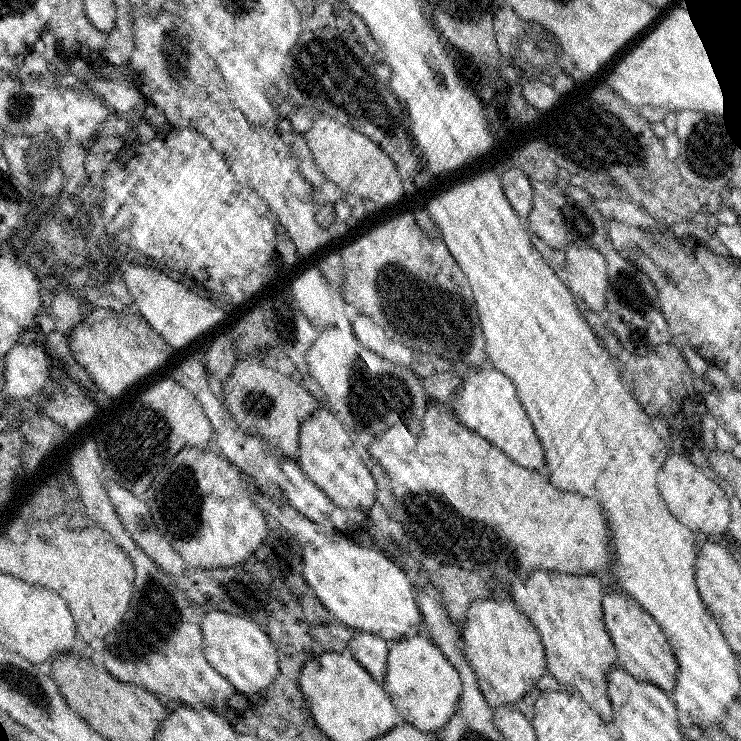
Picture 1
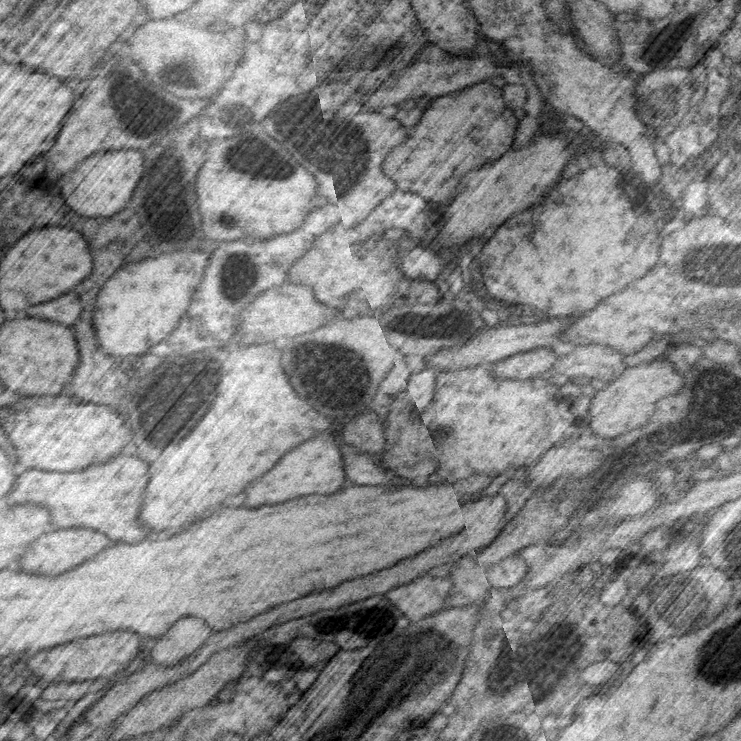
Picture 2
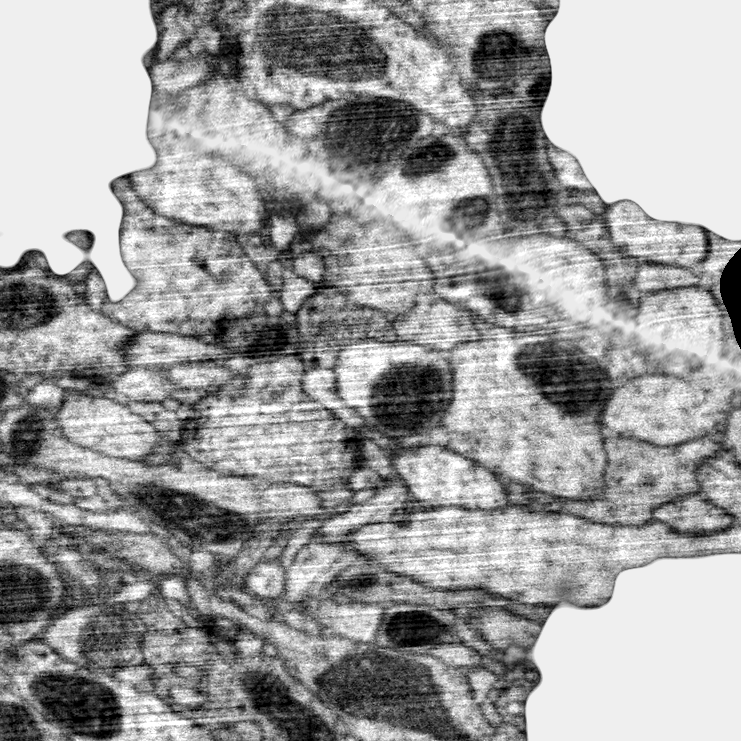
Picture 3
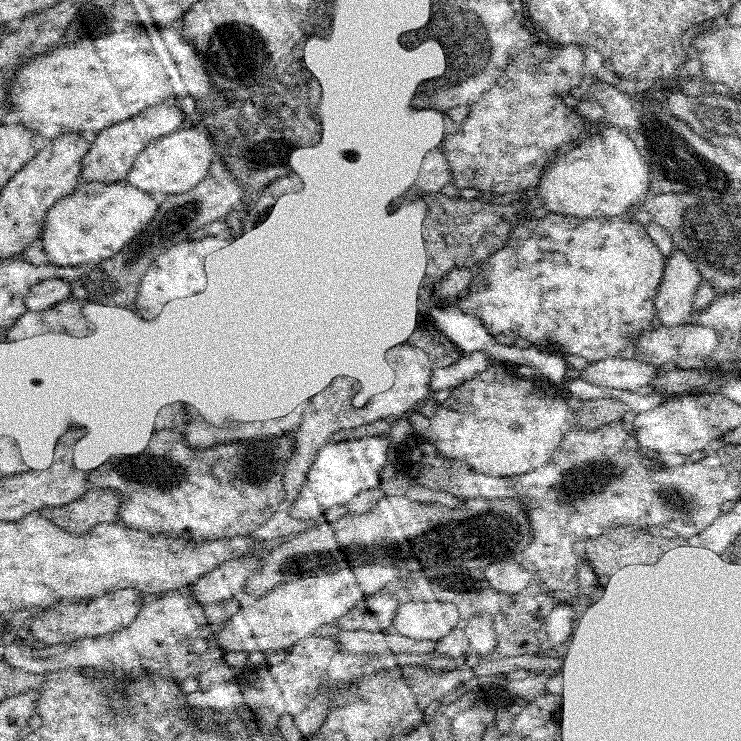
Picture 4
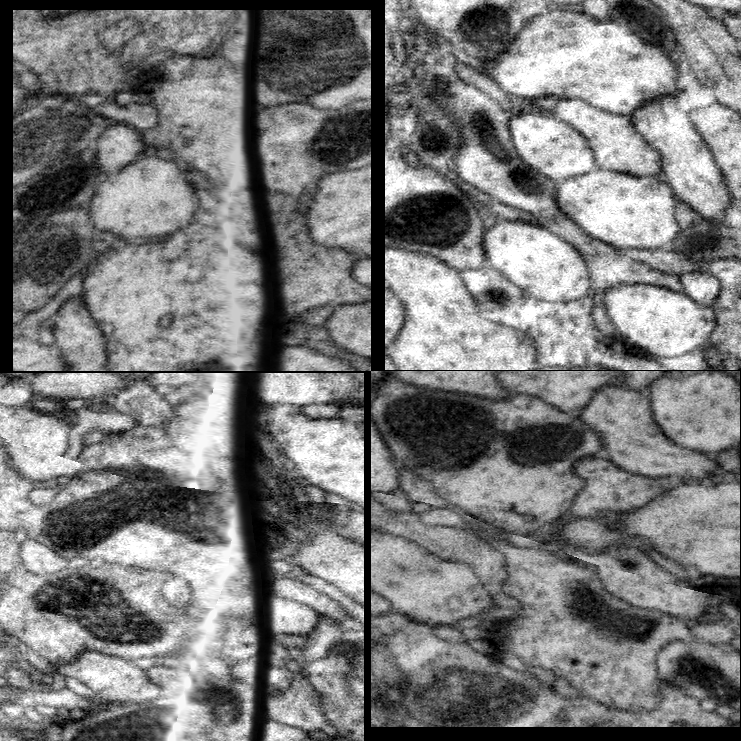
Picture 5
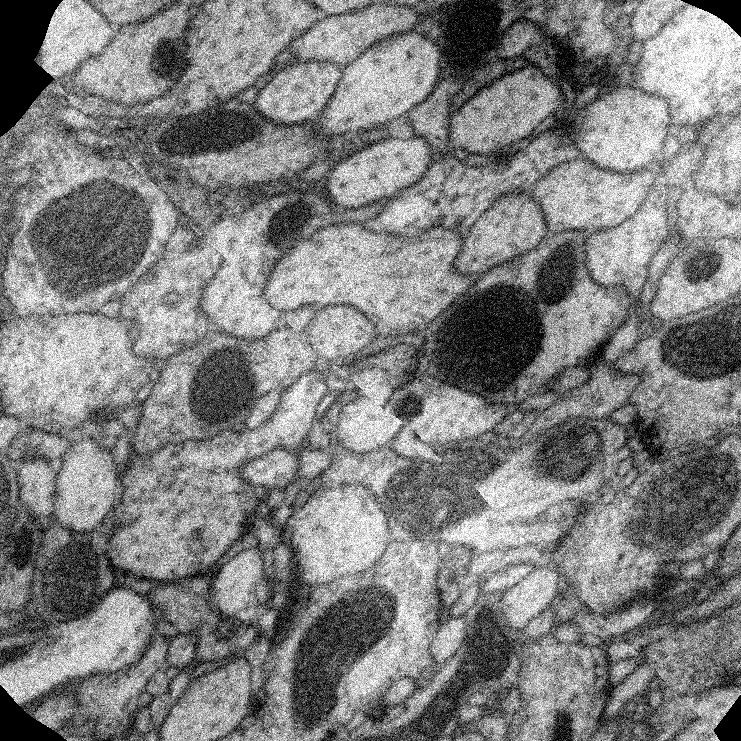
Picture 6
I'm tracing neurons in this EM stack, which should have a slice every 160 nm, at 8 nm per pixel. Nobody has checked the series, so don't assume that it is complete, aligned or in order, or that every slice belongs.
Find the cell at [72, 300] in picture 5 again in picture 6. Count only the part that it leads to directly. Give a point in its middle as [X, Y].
[185, 605]

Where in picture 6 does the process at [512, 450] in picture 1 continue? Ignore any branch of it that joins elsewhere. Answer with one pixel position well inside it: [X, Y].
[428, 410]

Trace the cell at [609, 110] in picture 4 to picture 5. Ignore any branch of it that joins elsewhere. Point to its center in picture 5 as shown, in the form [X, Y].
[120, 143]

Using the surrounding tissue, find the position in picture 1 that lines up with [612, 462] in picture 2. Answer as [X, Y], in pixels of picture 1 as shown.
[417, 154]

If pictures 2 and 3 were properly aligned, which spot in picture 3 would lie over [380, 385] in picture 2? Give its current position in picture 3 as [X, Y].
[370, 404]

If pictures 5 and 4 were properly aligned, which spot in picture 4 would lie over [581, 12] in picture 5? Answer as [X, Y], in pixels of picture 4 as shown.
[149, 28]

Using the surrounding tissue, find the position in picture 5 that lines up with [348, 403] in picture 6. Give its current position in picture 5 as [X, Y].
[296, 354]

